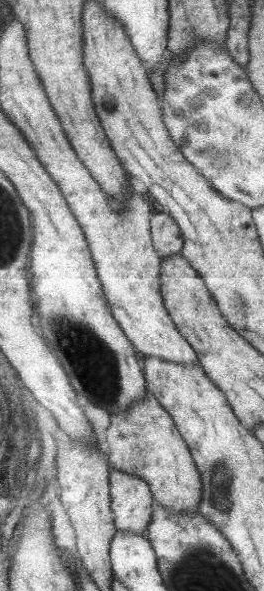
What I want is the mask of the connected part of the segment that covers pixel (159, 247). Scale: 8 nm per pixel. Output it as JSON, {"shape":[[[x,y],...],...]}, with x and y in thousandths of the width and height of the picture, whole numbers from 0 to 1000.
{"shape":[[[633,357],[576,362],[568,389],[580,418],[614,437],[689,425],[697,404],[682,384]]]}

